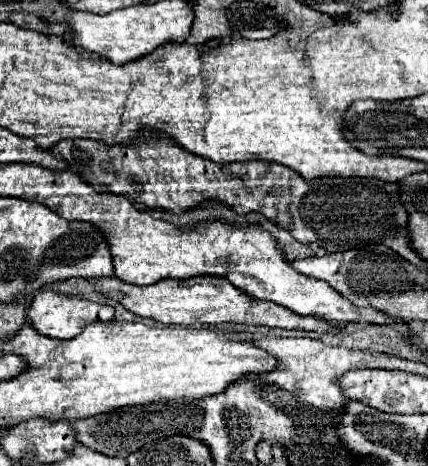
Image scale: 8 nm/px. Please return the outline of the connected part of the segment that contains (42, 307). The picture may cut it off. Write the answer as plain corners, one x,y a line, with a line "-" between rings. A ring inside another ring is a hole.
41,291
39,295
35,295
27,317
31,321
31,327
35,331
43,333
45,337
73,339
73,335
79,335
79,331
83,331
83,327
87,327
89,323
111,321
113,319
113,307
91,303
87,299
81,299
81,297
63,297
63,295
53,293
53,291

